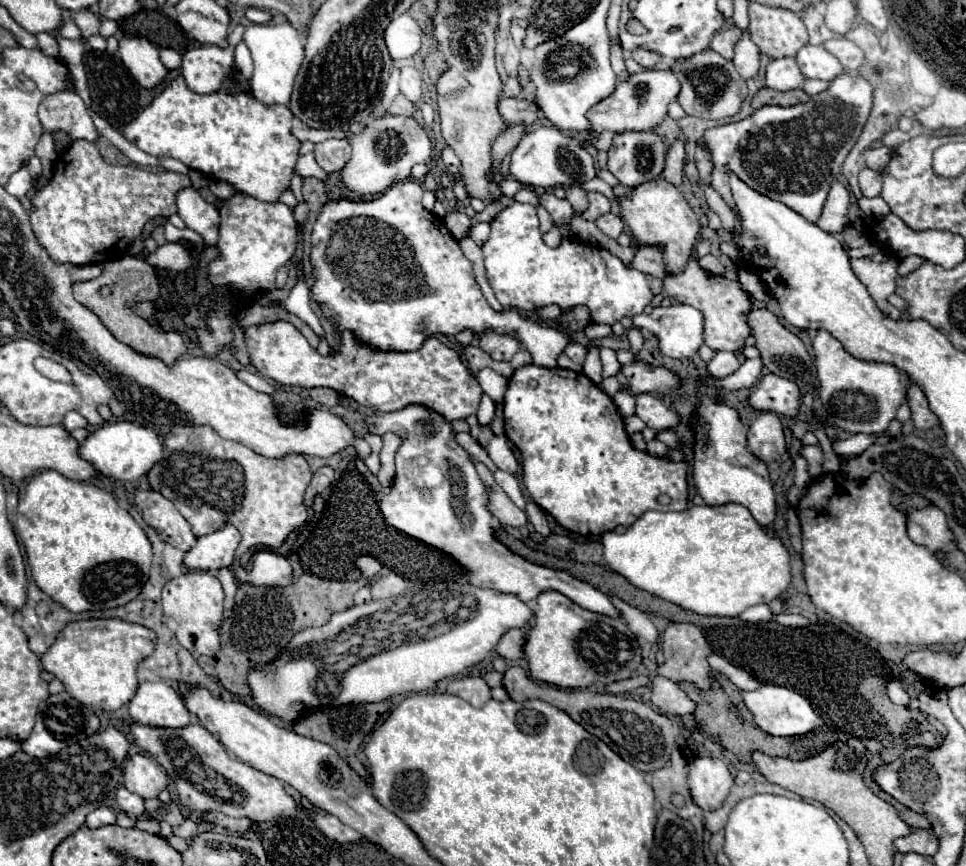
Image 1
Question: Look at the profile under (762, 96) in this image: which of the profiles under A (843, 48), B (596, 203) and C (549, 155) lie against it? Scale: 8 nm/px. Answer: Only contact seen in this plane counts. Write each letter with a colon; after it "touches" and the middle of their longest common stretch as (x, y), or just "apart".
A: apart
B: apart
C: apart

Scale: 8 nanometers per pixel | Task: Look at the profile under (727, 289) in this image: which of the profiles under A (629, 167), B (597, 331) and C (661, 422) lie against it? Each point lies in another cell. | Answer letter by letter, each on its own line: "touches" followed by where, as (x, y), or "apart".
A: apart
B: apart
C: apart

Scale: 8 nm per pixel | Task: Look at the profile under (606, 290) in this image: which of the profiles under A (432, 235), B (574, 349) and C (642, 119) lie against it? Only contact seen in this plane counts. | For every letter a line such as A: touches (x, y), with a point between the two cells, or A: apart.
A: touches (514, 308)
B: apart
C: apart

